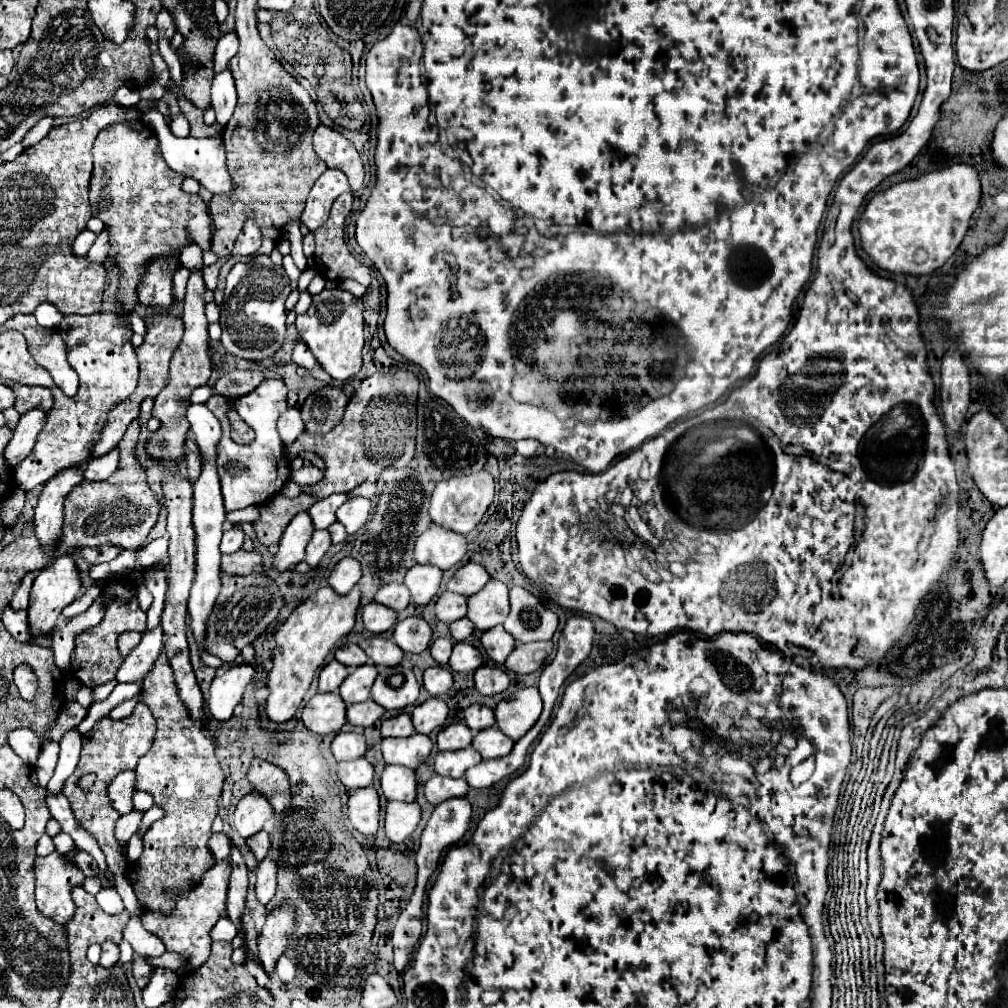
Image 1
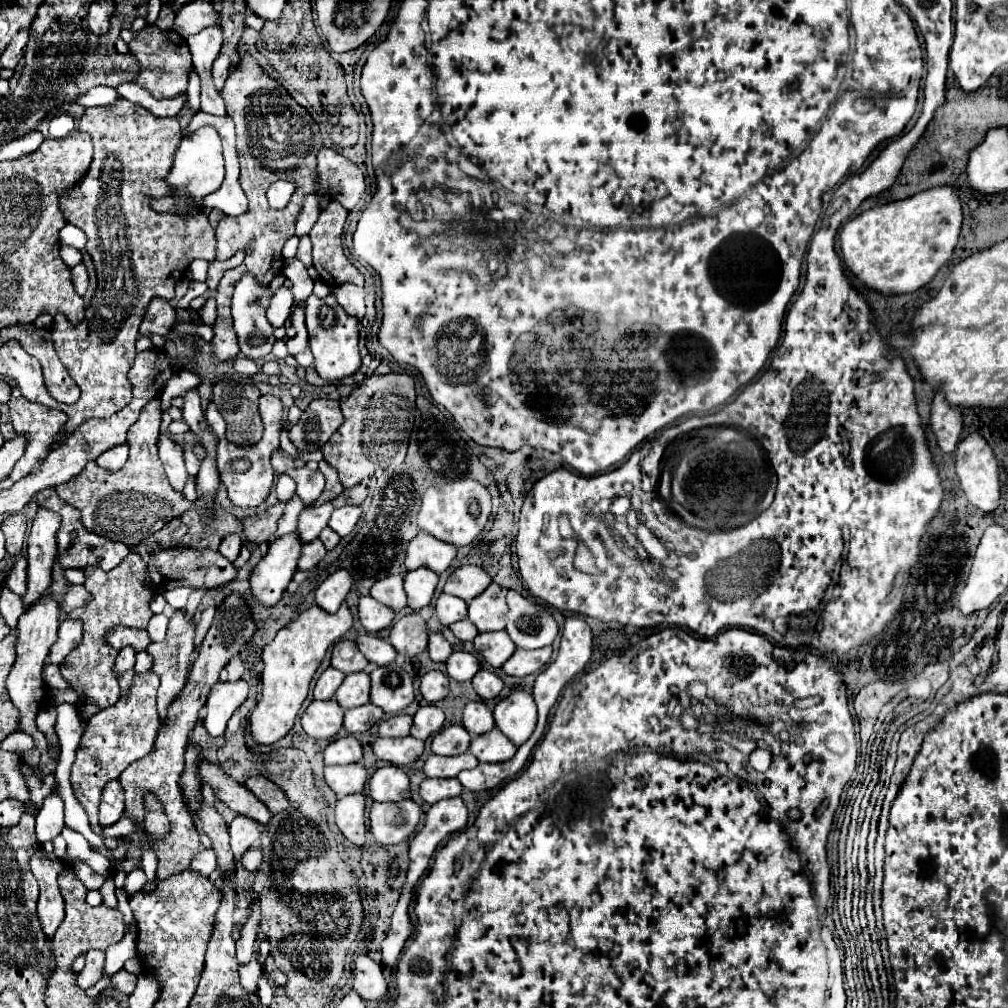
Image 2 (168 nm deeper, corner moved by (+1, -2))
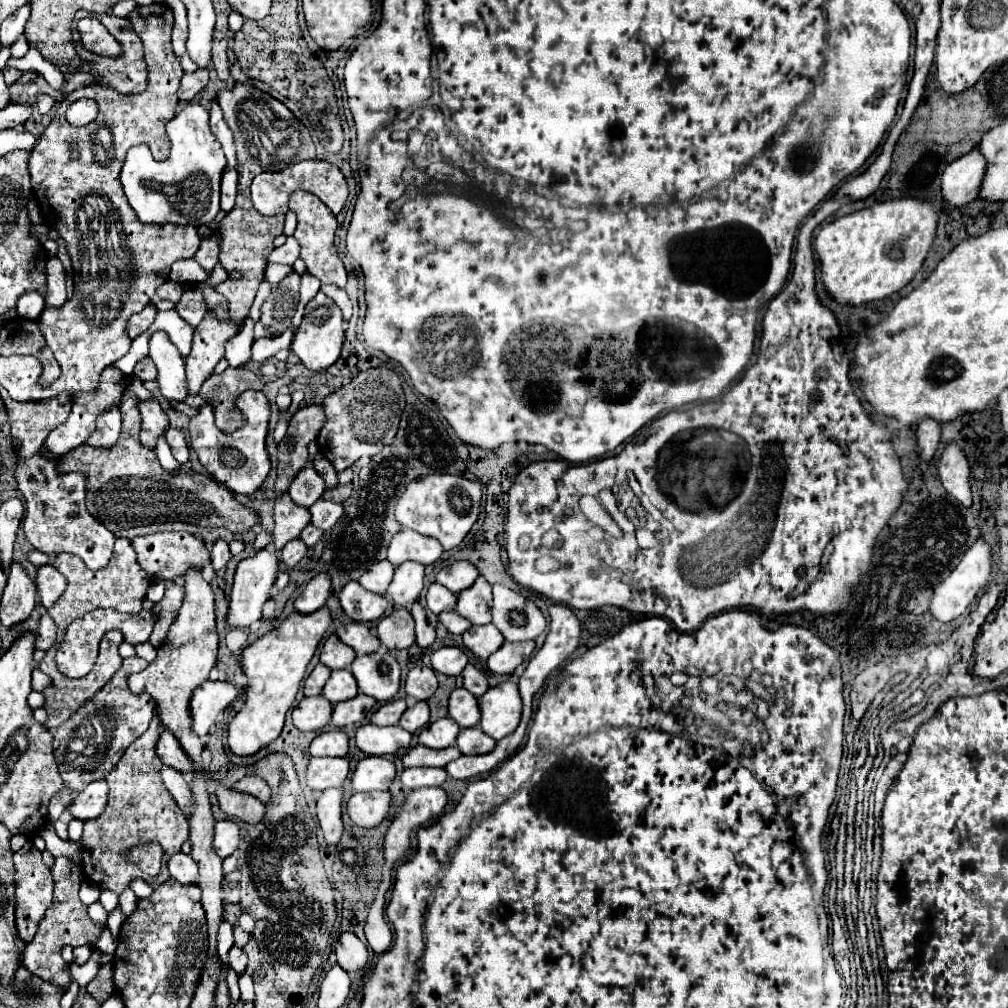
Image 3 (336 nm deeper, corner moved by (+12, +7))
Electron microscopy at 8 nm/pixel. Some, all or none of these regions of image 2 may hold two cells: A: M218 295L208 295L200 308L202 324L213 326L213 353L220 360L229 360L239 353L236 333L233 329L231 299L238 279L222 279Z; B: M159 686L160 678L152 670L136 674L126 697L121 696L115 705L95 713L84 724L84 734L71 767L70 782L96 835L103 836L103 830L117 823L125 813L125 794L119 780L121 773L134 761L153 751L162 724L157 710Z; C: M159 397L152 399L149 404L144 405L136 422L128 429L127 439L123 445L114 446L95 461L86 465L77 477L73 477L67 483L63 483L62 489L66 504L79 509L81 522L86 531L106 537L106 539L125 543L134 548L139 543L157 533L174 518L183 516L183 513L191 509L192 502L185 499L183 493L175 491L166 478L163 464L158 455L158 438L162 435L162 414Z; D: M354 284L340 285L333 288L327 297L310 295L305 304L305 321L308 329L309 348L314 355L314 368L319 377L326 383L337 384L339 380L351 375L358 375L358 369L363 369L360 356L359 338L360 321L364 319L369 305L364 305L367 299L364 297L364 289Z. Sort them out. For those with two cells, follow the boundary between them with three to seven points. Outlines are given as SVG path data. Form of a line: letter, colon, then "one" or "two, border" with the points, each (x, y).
A: two, border (214, 295), (216, 318), (213, 325)
B: two, border (118, 778), (111, 779), (101, 791), (98, 805), (98, 822), (104, 828)
C: two, border (126, 442), (128, 456), (118, 470), (110, 471), (101, 468), (94, 462)
D: two, border (331, 291), (337, 302), (359, 321)

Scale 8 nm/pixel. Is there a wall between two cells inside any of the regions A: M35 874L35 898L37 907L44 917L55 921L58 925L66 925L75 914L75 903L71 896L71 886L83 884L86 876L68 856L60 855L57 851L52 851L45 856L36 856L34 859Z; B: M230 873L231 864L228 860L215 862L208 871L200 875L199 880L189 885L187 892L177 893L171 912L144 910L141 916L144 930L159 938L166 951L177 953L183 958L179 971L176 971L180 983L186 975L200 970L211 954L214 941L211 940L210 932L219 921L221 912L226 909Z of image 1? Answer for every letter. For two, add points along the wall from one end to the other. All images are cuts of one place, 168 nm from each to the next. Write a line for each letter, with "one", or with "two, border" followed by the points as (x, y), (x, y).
A: one
B: one

